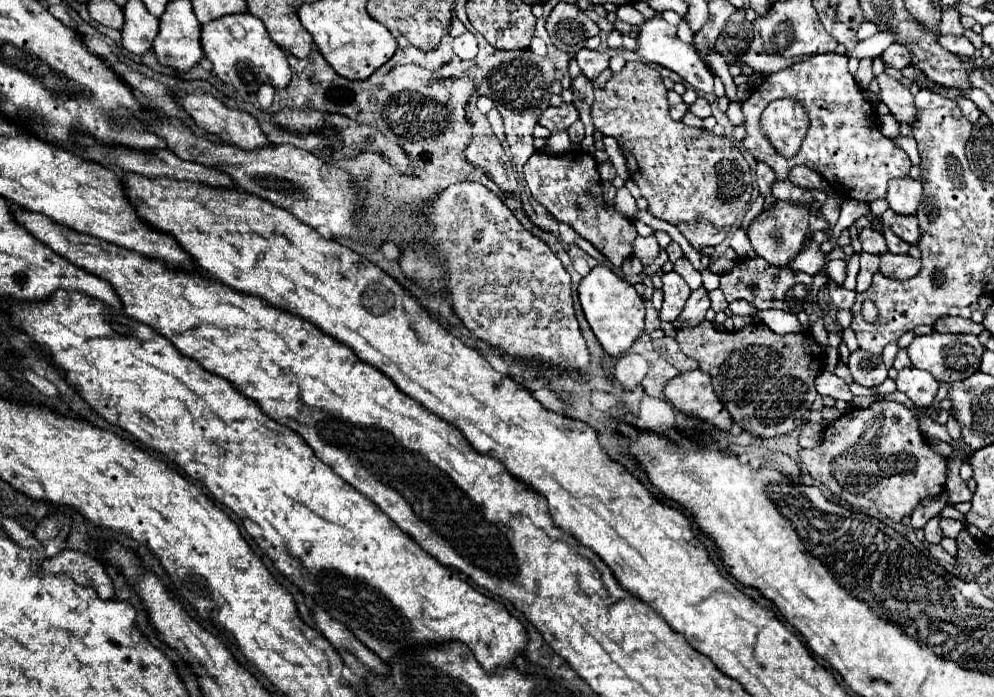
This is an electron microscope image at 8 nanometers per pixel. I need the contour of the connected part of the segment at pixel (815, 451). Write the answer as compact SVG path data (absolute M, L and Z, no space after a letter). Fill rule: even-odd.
M876 401L866 409L852 409L838 421L826 427L824 441L812 449L800 449L802 463L808 467L812 479L832 493L840 493L840 501L850 507L868 509L874 507L894 523L900 523L904 515L910 515L914 507L926 497L938 497L946 487L948 461L934 453L918 429L914 413L896 401Z

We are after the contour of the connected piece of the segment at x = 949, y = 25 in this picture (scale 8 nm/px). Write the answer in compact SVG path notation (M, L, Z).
M954 5L942 7L940 33L952 33L952 35L962 35L962 33L964 33L964 27L962 27L962 23L960 23L960 13L956 11Z

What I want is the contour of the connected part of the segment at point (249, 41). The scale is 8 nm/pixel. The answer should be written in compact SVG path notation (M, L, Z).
M252 13L224 15L202 25L200 43L204 55L214 65L216 77L234 85L236 91L256 93L264 83L270 83L276 89L284 89L290 83L290 67L284 51L270 39L264 23Z

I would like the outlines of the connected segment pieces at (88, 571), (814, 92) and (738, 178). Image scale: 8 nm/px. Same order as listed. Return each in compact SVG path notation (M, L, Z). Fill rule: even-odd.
M74 549L60 551L58 555L44 561L44 569L52 575L56 573L70 575L78 585L96 589L100 599L110 599L114 595L114 585L106 573L106 567L88 553Z
M826 53L810 57L806 61L794 63L788 69L768 75L760 87L752 89L750 99L742 103L742 111L746 117L748 137L740 141L740 145L756 159L768 163L776 171L778 179L786 179L792 167L806 165L818 171L840 197L870 203L874 199L886 197L886 185L890 179L906 177L910 171L912 163L908 155L898 149L892 139L880 133L876 113L872 105L862 99L862 91L852 79L852 73L848 71L848 57L844 55ZM778 97L800 99L812 119L812 127L792 159L782 159L782 155L776 153L759 124L764 107Z
M626 63L624 69L614 73L602 89L594 91L592 121L594 127L602 131L602 135L610 135L618 141L626 157L630 177L640 187L642 197L648 199L648 213L652 213L656 219L666 219L670 225L676 225L694 249L706 245L716 247L726 239L738 215L750 203L752 177L748 161L730 139L718 137L706 129L694 129L672 121L668 115L666 87L656 69L644 63Z

